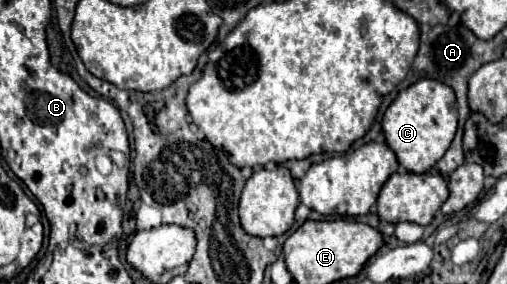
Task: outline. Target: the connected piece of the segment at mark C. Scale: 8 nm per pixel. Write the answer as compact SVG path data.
M418 80L416 84L402 90L396 100L388 106L382 118L382 130L386 134L386 144L396 152L398 162L408 172L428 172L448 150L458 126L456 96L450 86L438 80Z

